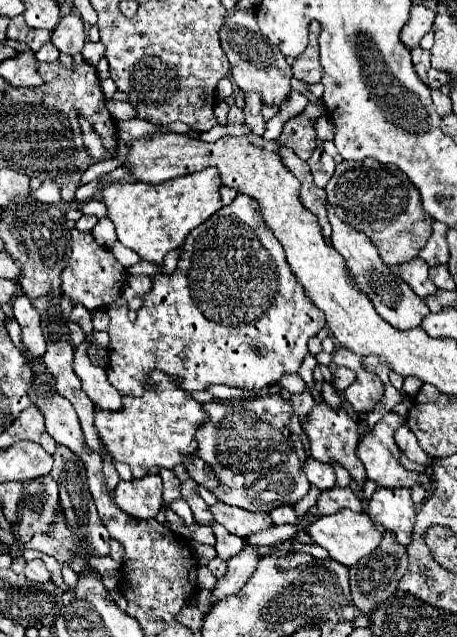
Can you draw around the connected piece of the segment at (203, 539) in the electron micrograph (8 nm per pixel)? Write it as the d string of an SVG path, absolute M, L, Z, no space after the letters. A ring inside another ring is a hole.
M196 523L193 527L184 525L181 529L182 535L186 535L201 544L215 546L216 539L211 527Z

